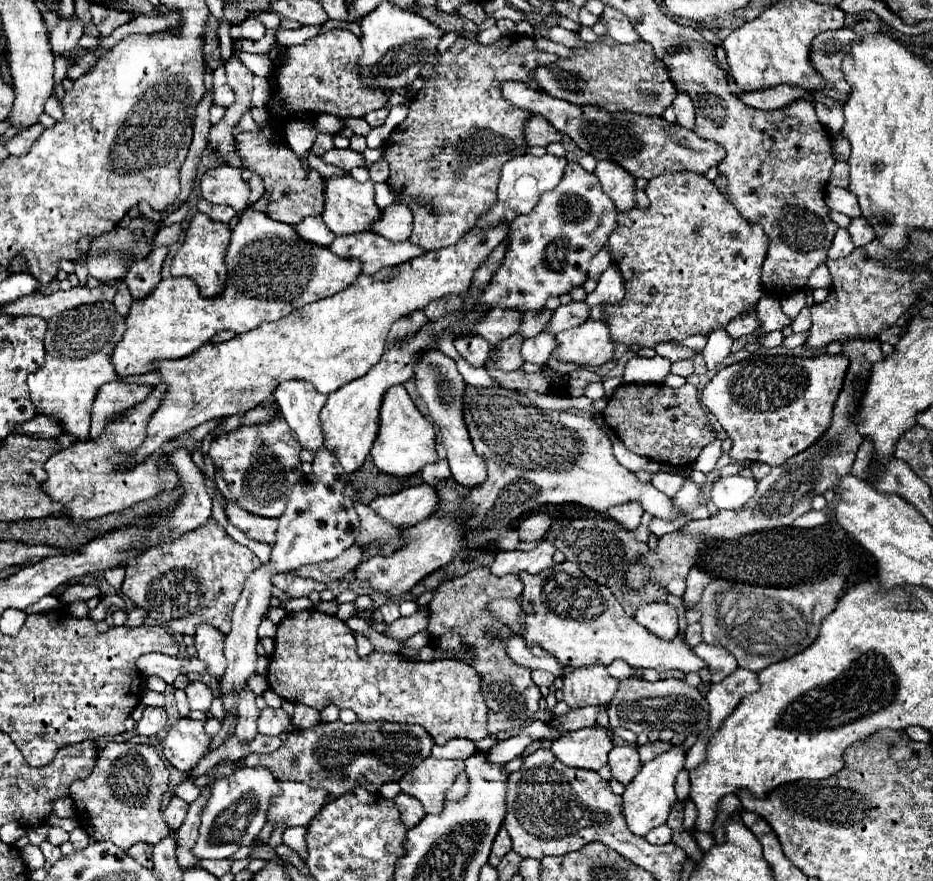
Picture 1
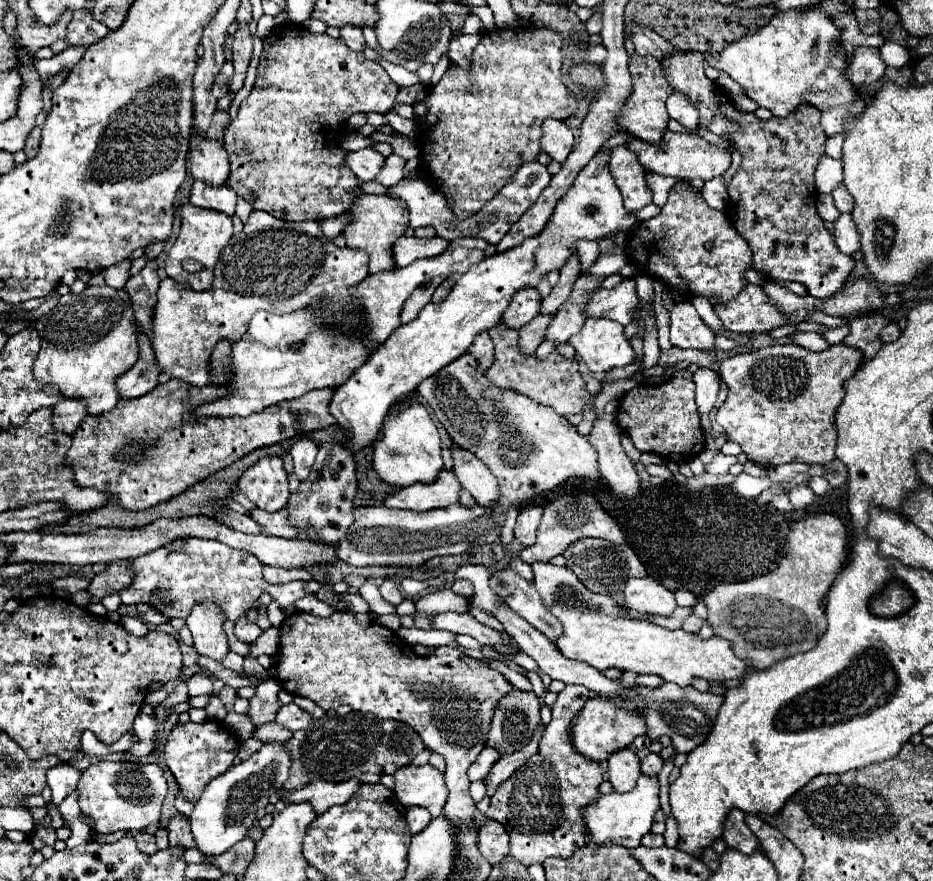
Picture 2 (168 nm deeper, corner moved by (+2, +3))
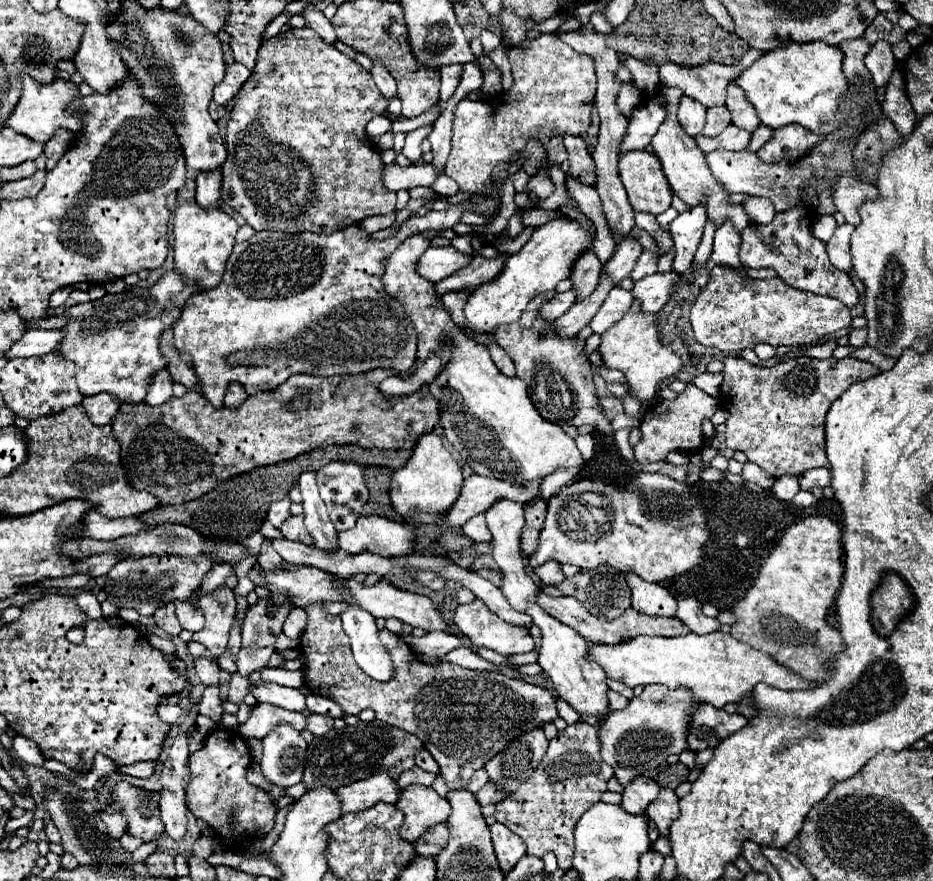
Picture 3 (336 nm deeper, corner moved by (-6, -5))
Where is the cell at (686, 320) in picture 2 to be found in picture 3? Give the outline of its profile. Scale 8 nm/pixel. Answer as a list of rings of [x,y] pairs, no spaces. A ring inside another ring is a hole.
[[[724,357],[724,381],[720,391],[720,403],[730,413],[726,421],[726,447],[734,451],[746,453],[748,461],[760,465],[772,477],[782,475],[802,475],[814,467],[830,467],[826,459],[826,445],[824,445],[824,421],[830,405],[856,381],[864,381],[880,373],[880,369],[868,361],[860,361],[856,357],[844,359],[812,359],[812,357],[798,357],[774,367],[758,367],[748,363],[742,357]]]

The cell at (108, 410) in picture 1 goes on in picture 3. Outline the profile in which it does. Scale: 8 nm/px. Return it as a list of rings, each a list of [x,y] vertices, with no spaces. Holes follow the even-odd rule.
[[[160,369],[154,373],[154,377],[150,377],[148,381],[148,395],[144,399],[146,405],[162,405],[172,397],[172,377],[168,375],[166,369]]]

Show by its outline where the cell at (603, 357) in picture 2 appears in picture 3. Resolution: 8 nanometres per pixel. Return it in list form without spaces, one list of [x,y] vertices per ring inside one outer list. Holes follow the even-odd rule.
[[[636,303],[628,309],[628,313],[618,323],[614,323],[608,331],[602,333],[602,343],[598,347],[598,353],[600,353],[600,359],[606,369],[624,371],[634,397],[642,405],[650,403],[654,399],[654,393],[660,387],[660,383],[664,379],[672,377],[682,367],[680,357],[672,349],[668,349],[660,343],[656,315],[640,313],[640,307]]]

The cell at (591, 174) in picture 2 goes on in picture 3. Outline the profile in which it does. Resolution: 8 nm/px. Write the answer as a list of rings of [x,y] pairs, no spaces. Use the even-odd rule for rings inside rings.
[[[656,97],[644,99],[630,119],[628,133],[624,135],[624,139],[620,143],[620,153],[644,149],[656,135],[664,117],[666,117],[666,109],[664,109],[664,105],[660,105],[656,101]]]

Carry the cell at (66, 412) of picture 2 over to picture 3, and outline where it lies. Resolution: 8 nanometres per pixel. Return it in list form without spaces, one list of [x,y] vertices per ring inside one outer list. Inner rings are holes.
[[[98,393],[82,399],[82,407],[90,417],[92,425],[110,425],[112,417],[118,413],[120,403],[110,393]]]

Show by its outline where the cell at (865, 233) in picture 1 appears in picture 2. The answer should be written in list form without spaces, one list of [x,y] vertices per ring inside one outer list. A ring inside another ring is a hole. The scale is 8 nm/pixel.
[[[844,213],[834,223],[834,243],[844,255],[854,255],[860,249],[860,235],[856,231],[856,225],[852,221],[852,215]]]

